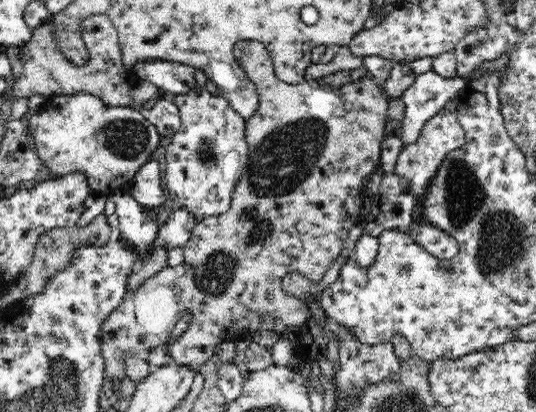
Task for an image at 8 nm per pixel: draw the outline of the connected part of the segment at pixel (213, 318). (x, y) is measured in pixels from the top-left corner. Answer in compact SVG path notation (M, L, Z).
M239 41L233 45L235 60L240 67L248 74L248 77L255 83L255 88L259 98L259 106L256 107L255 114L245 121L246 124L246 142L248 145L248 163L246 164L243 175L236 184L234 194L232 195L231 207L228 212L218 214L217 216L209 216L201 219L192 230L191 238L187 244L182 248L185 254L183 262L179 266L165 267L160 272L157 272L154 277L148 278L136 290L128 291L124 299L120 302L115 310L105 318L105 322L101 324L99 330L99 342L101 345L102 355L104 356L105 366L105 383L111 392L117 384L126 378L125 363L123 358L131 355L143 355L155 346L163 346L165 340L169 338L169 332L173 326L177 324L177 320L181 318L183 312L191 313L191 322L189 326L182 332L180 337L177 337L167 348L173 362L177 365L187 365L189 369L195 369L199 372L202 364L215 354L216 347L221 342L236 340L238 334L242 329L253 330L272 330L281 333L286 326L301 327L310 316L310 310L304 300L295 298L290 293L287 293L281 287L281 281L288 273L298 272L309 281L313 283L323 280L327 270L335 264L335 262L342 260L341 248L349 234L349 230L361 220L361 210L363 199L365 197L365 185L367 176L373 174L375 170L381 168L381 148L383 140L387 138L385 132L386 118L387 118L387 97L381 93L382 85L377 82L371 74L359 78L352 83L347 83L341 88L321 88L321 84L317 84L316 79L307 82L305 80L300 83L292 85L291 83L283 82L275 76L272 58L270 57L267 47L259 41Z

